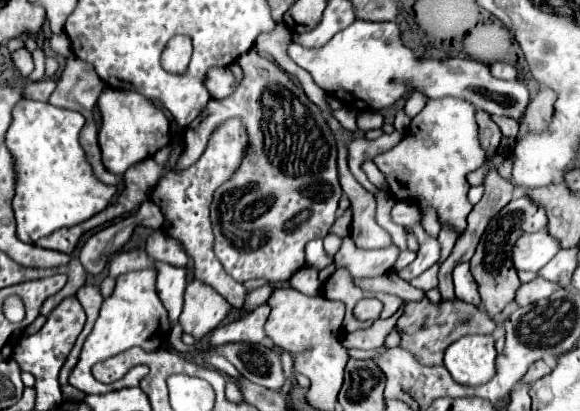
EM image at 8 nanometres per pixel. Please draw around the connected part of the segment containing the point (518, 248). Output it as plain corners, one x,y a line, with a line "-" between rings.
546,231
522,235
522,239
518,239
518,243
514,245
514,251
512,251
514,267
518,271
538,273
558,251
560,251
558,239
554,239

